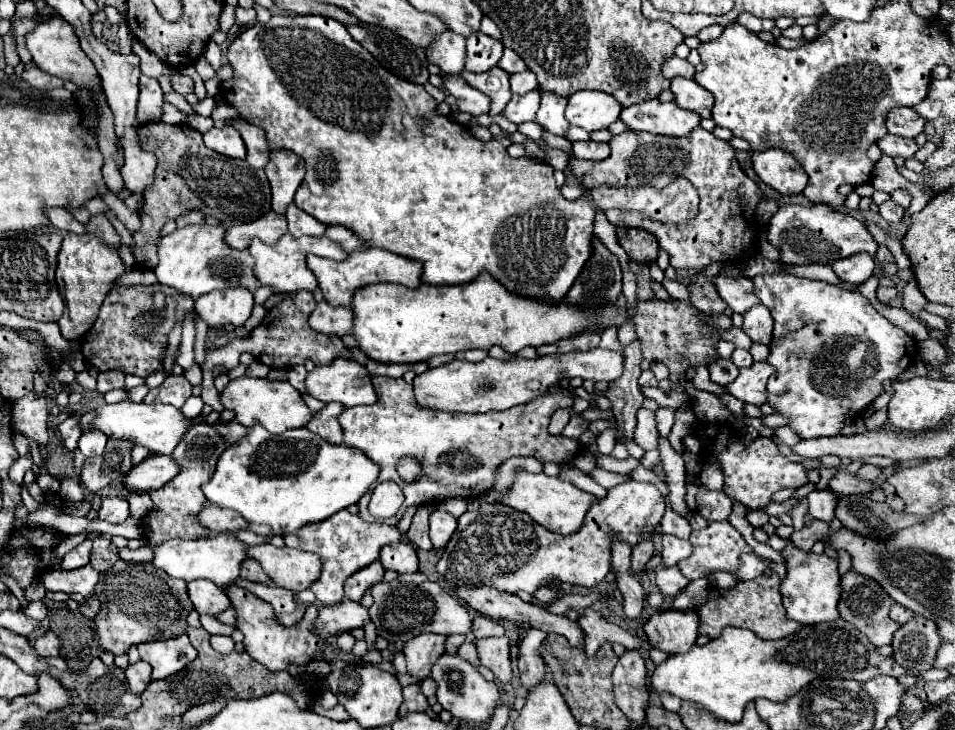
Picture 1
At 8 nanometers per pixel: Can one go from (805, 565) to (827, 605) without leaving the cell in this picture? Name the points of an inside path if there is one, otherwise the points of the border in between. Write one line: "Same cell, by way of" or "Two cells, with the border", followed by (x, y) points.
Same cell, by way of (807, 592)

